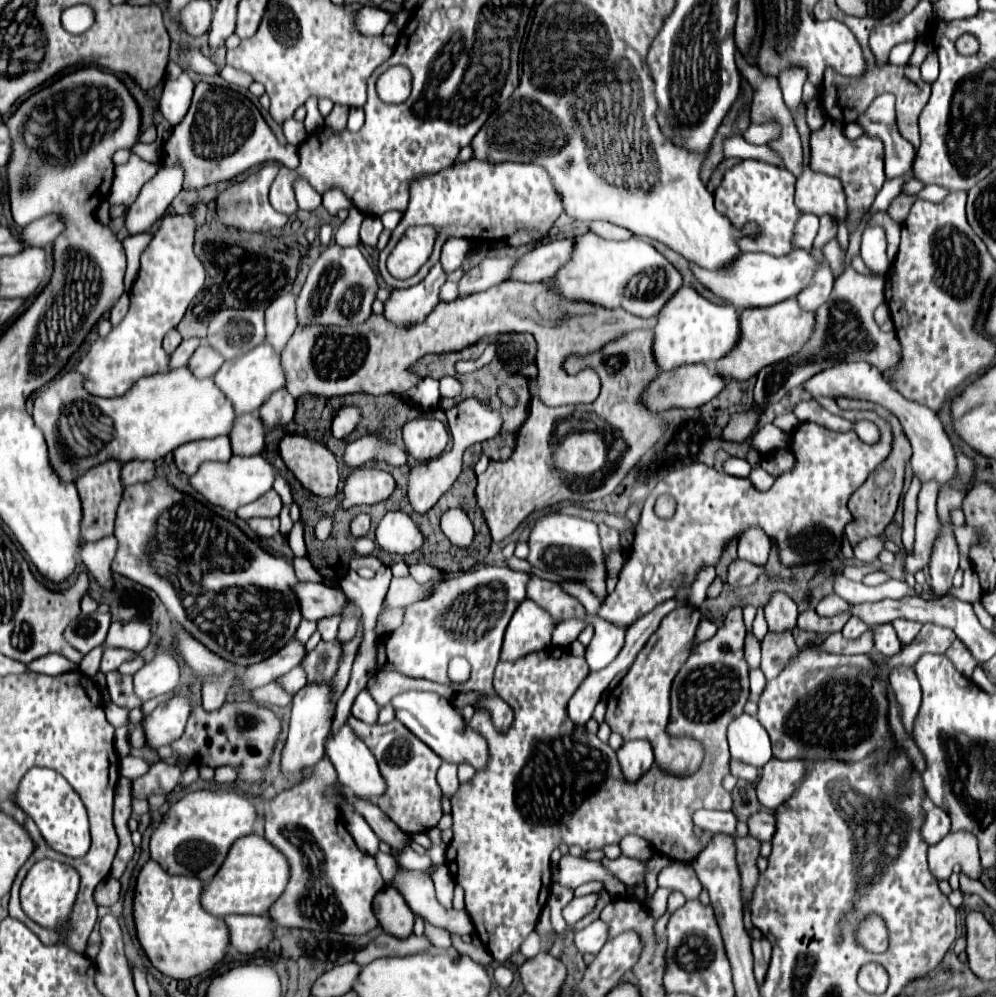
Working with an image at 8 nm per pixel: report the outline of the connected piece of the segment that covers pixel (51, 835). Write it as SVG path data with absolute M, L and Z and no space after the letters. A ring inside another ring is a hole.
M32 768L20 782L16 802L28 816L34 818L50 848L72 858L84 856L84 852L88 852L90 832L86 808L80 796L70 788L70 784L60 774L56 774L50 768Z

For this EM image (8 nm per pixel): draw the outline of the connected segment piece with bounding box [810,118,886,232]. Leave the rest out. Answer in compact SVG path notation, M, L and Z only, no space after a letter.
M829 118L820 130L812 130L810 134L810 166L816 172L830 174L842 180L850 208L850 216L848 216L848 222L852 222L850 232L854 232L860 224L862 214L872 206L878 190L886 180L882 144L876 142L876 138L868 138L868 136L848 140L844 136L842 124Z

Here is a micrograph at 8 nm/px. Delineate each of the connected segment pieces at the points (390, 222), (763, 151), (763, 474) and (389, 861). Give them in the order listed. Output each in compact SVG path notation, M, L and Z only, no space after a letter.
M393 210L386 212L380 218L385 229L393 231L402 218L403 213Z
M742 136L736 138L728 138L724 142L724 156L726 158L758 158L758 160L766 160L772 162L776 166L782 166L782 160L778 158L778 154L774 154L768 146L756 146L756 144L748 144Z
M754 466L748 478L750 478L752 484L754 484L758 490L762 490L762 492L764 492L764 490L770 490L770 486L774 484L774 478L772 478L764 468L760 468L760 466Z
M378 851L378 854L374 858L376 858L376 864L378 864L378 869L383 880L386 880L386 884L390 884L392 878L394 878L394 874L396 874L394 858L390 856L390 853L384 853L382 851Z

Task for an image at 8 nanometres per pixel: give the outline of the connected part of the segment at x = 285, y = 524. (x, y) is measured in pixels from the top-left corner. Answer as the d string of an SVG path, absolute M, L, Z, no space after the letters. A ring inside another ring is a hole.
M282 504L282 512L280 512L280 532L286 534L286 532L292 530L292 526L294 526L294 522L290 518L290 506L288 504Z

